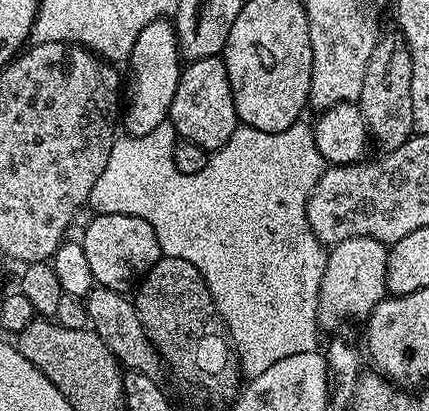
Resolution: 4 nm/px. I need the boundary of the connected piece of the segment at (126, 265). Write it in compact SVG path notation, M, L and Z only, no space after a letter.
M102 212L93 217L93 220L84 228L84 236L82 235L93 281L101 288L123 293L128 290L124 288L131 289L161 260L158 234L154 234L154 226L150 226L150 222L130 214Z

